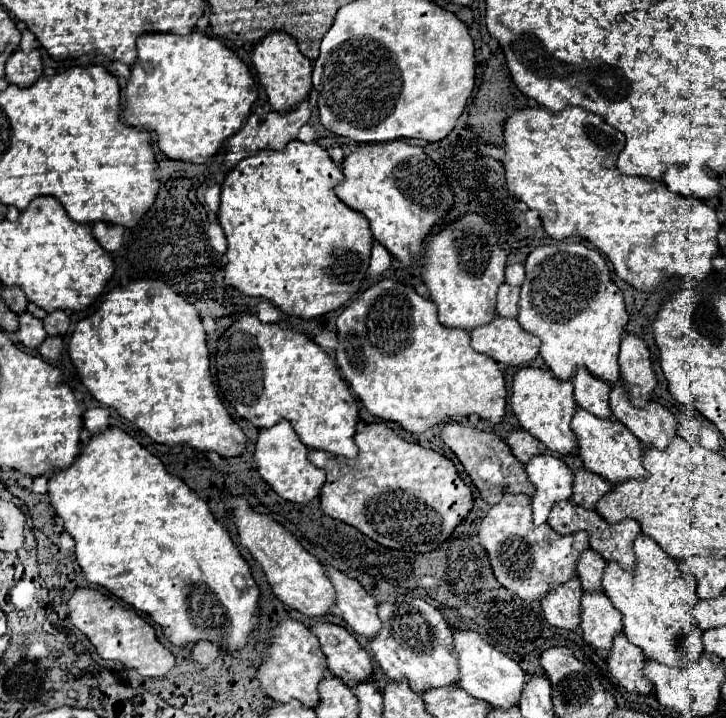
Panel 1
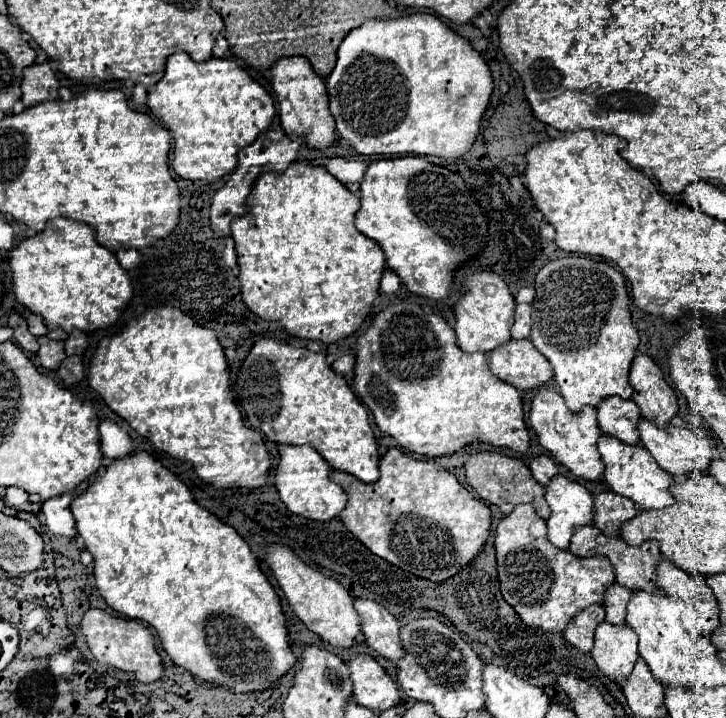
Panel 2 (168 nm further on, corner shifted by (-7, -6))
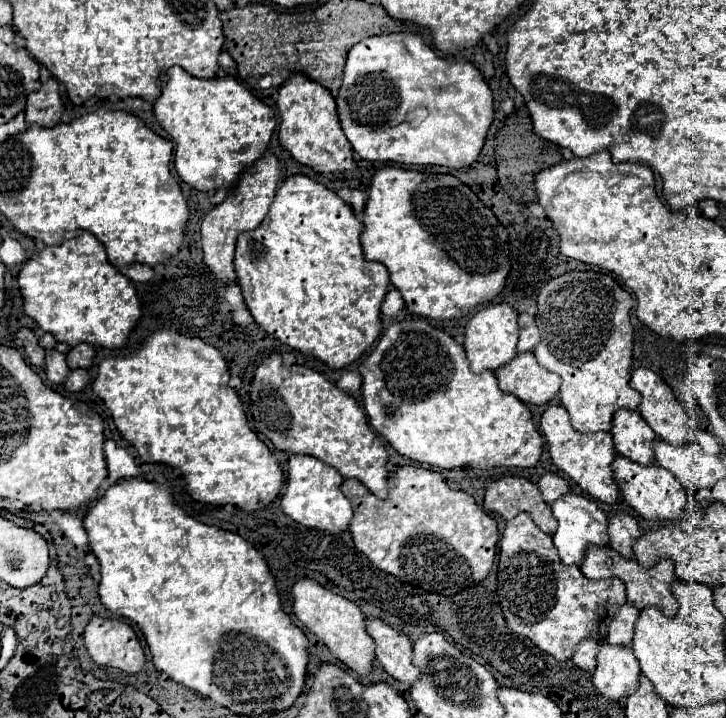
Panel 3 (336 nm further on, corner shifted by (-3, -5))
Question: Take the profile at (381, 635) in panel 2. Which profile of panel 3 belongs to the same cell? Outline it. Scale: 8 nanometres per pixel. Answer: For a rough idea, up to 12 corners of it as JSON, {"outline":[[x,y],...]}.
{"outline":[[367,618],[375,658],[395,680],[413,684],[411,640]]}

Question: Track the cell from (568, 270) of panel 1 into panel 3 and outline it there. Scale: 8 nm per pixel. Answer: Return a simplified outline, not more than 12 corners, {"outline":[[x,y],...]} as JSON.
{"outline":[[571,270],[537,298],[537,362],[579,432],[609,432],[629,386],[633,298]]}

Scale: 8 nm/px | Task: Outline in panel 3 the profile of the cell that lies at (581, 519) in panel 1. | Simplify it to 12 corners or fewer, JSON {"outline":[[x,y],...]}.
{"outline":[[589,546],[579,568],[591,580],[613,576],[639,610],[675,616],[671,560],[643,568],[611,546]]}

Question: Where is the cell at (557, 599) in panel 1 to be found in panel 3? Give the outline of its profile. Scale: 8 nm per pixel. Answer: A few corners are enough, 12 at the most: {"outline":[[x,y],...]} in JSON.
{"outline":[[593,638],[581,642],[573,662],[583,670],[595,668],[597,646]]}

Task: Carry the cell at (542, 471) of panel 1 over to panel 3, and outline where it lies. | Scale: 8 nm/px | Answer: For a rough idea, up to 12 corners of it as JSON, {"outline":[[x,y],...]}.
{"outline":[[581,494],[551,504],[563,564],[581,564],[589,544],[609,544],[607,516]]}

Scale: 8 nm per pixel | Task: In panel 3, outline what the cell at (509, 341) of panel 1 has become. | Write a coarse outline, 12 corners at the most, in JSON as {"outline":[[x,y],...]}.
{"outline":[[533,352],[501,366],[503,392],[525,404],[549,402],[561,378]]}

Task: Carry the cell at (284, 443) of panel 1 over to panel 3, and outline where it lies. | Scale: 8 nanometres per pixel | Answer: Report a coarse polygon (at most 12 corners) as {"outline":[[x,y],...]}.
{"outline":[[289,456],[281,510],[307,528],[347,530],[343,476]]}

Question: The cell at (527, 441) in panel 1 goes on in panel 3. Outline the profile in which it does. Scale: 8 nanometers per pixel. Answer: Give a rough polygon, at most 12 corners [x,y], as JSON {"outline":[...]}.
{"outline":[[543,474],[537,486],[543,500],[551,504],[569,492],[565,478]]}

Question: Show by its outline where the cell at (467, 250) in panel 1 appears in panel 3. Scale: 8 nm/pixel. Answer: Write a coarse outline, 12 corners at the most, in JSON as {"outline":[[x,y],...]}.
{"outline":[[489,304],[465,324],[473,372],[497,370],[517,346],[517,312]]}

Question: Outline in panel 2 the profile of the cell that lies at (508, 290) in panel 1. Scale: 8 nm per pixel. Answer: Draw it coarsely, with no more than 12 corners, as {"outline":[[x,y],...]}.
{"outline":[[517,305],[511,335],[529,339],[531,307]]}

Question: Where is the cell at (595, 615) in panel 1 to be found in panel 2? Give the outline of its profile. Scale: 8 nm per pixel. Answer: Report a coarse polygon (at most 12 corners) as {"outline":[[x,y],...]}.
{"outline":[[629,625],[597,627],[593,661],[623,683],[633,671],[637,635]]}

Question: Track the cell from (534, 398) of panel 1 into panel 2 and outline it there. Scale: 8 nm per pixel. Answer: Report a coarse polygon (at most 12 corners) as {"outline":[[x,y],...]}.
{"outline":[[541,387],[531,403],[539,443],[575,477],[599,481],[595,409],[573,415]]}

